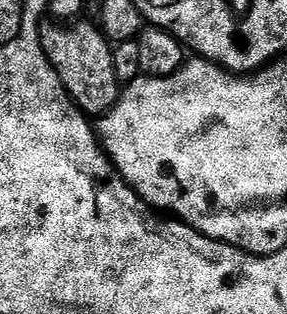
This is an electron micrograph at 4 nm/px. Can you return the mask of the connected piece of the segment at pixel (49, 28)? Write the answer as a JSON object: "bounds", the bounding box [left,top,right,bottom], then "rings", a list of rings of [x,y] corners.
{"bounds":[40,23,123,118],"rings":[[[46,23],[40,29],[41,45],[55,74],[59,74],[59,82],[63,82],[65,93],[69,98],[74,100],[86,116],[100,118],[117,104],[123,85],[115,74],[114,45],[110,44],[96,23],[85,23]]]}

